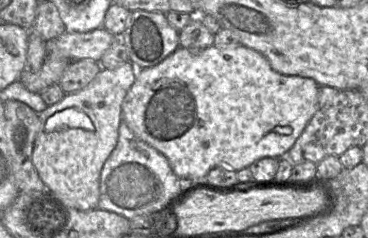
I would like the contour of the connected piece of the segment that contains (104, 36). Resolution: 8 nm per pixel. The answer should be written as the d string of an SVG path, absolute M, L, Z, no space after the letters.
M104 27L90 32L66 31L59 37L46 42L46 55L51 51L59 51L71 61L86 58L99 61L116 38L117 36Z

